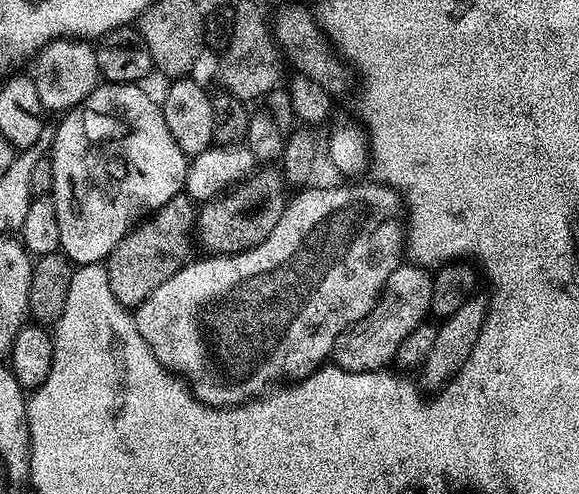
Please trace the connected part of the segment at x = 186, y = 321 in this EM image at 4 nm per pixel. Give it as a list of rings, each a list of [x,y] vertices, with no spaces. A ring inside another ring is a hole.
[[[376,179],[371,180],[365,185],[343,183],[336,187],[330,187],[329,190],[301,188],[297,192],[300,194],[297,197],[295,194],[282,211],[282,219],[278,219],[274,231],[270,231],[270,235],[266,235],[266,239],[262,243],[258,243],[258,247],[231,255],[204,255],[201,261],[193,259],[170,279],[166,279],[166,283],[162,283],[162,287],[158,287],[158,291],[154,291],[141,305],[136,306],[134,310],[136,326],[142,339],[146,339],[150,351],[154,351],[156,358],[173,373],[184,377],[192,393],[204,405],[219,405],[221,407],[243,405],[245,401],[261,396],[265,390],[275,386],[281,379],[299,379],[308,376],[313,370],[321,368],[331,358],[332,348],[338,335],[342,335],[350,326],[371,313],[387,287],[390,275],[394,275],[394,271],[406,257],[406,206],[404,199],[388,185]]]

